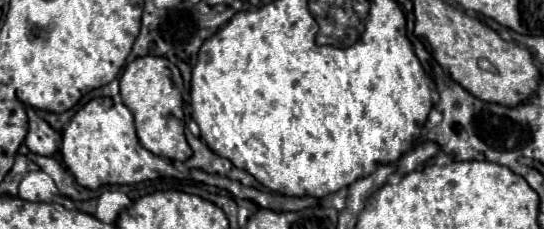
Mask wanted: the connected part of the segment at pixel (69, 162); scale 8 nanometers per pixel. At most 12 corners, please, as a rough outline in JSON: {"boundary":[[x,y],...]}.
{"boundary":[[93,98],[63,130],[77,184],[173,176],[219,186],[259,208],[269,194],[147,152],[131,110]]}

